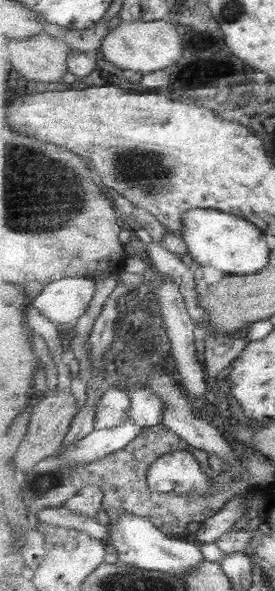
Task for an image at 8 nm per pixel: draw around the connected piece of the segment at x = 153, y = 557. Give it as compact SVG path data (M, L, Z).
M123 514L117 524L107 524L111 533L110 548L118 556L118 562L125 566L132 566L143 570L155 570L158 572L182 575L191 572L199 563L205 562L203 552L199 550L200 544L188 538L168 537L161 532L153 522L135 514Z

